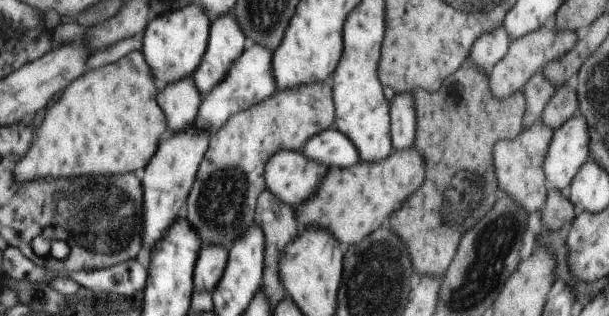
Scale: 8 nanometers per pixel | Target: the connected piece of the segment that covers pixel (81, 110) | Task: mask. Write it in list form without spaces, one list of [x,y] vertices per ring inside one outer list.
[[[134,51],[117,63],[97,68],[82,75],[80,81],[72,83],[62,99],[58,99],[42,127],[36,133],[32,151],[16,167],[16,185],[32,184],[46,177],[82,177],[82,175],[122,175],[144,169],[148,159],[156,152],[158,137],[166,127],[166,119],[158,108],[158,87],[152,85],[152,71],[144,60],[142,51]]]

